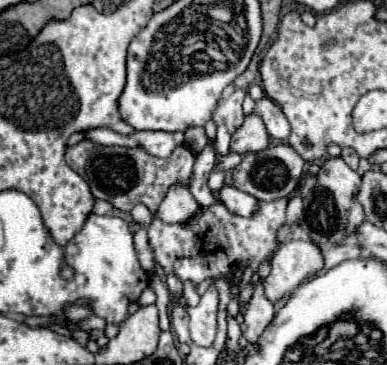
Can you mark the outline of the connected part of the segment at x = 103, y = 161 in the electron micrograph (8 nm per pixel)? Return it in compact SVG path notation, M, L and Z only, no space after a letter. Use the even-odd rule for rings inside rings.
M84 139L66 149L66 163L90 185L92 195L96 199L110 201L120 211L132 211L138 203L144 203L152 213L156 213L172 183L188 185L194 159L196 157L192 155L192 151L188 151L188 147L184 145L178 145L168 159L152 157L144 149L118 145L104 147L90 139Z

